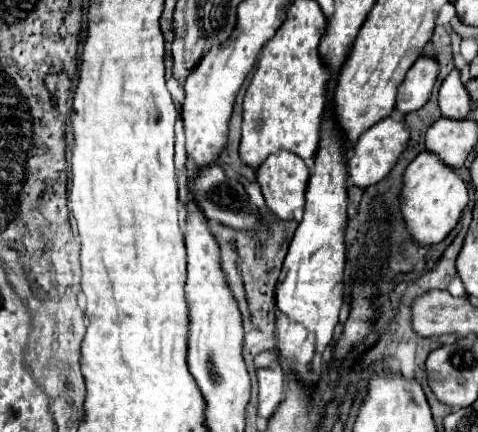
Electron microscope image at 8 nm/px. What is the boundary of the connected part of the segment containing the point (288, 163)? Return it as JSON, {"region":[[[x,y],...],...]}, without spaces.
{"region":[[[280,150],[278,154],[268,156],[264,160],[264,164],[260,164],[260,168],[256,170],[256,182],[262,188],[266,206],[282,220],[292,220],[294,210],[304,208],[304,194],[306,194],[308,178],[310,178],[310,172],[308,172],[304,160],[288,150]]]}

